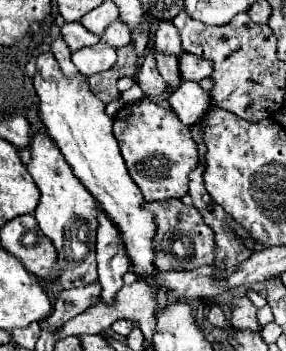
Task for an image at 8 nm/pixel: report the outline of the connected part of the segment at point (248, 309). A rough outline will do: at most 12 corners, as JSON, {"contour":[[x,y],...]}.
{"contour":[[247,298],[233,300],[231,324],[259,332],[257,308]]}

